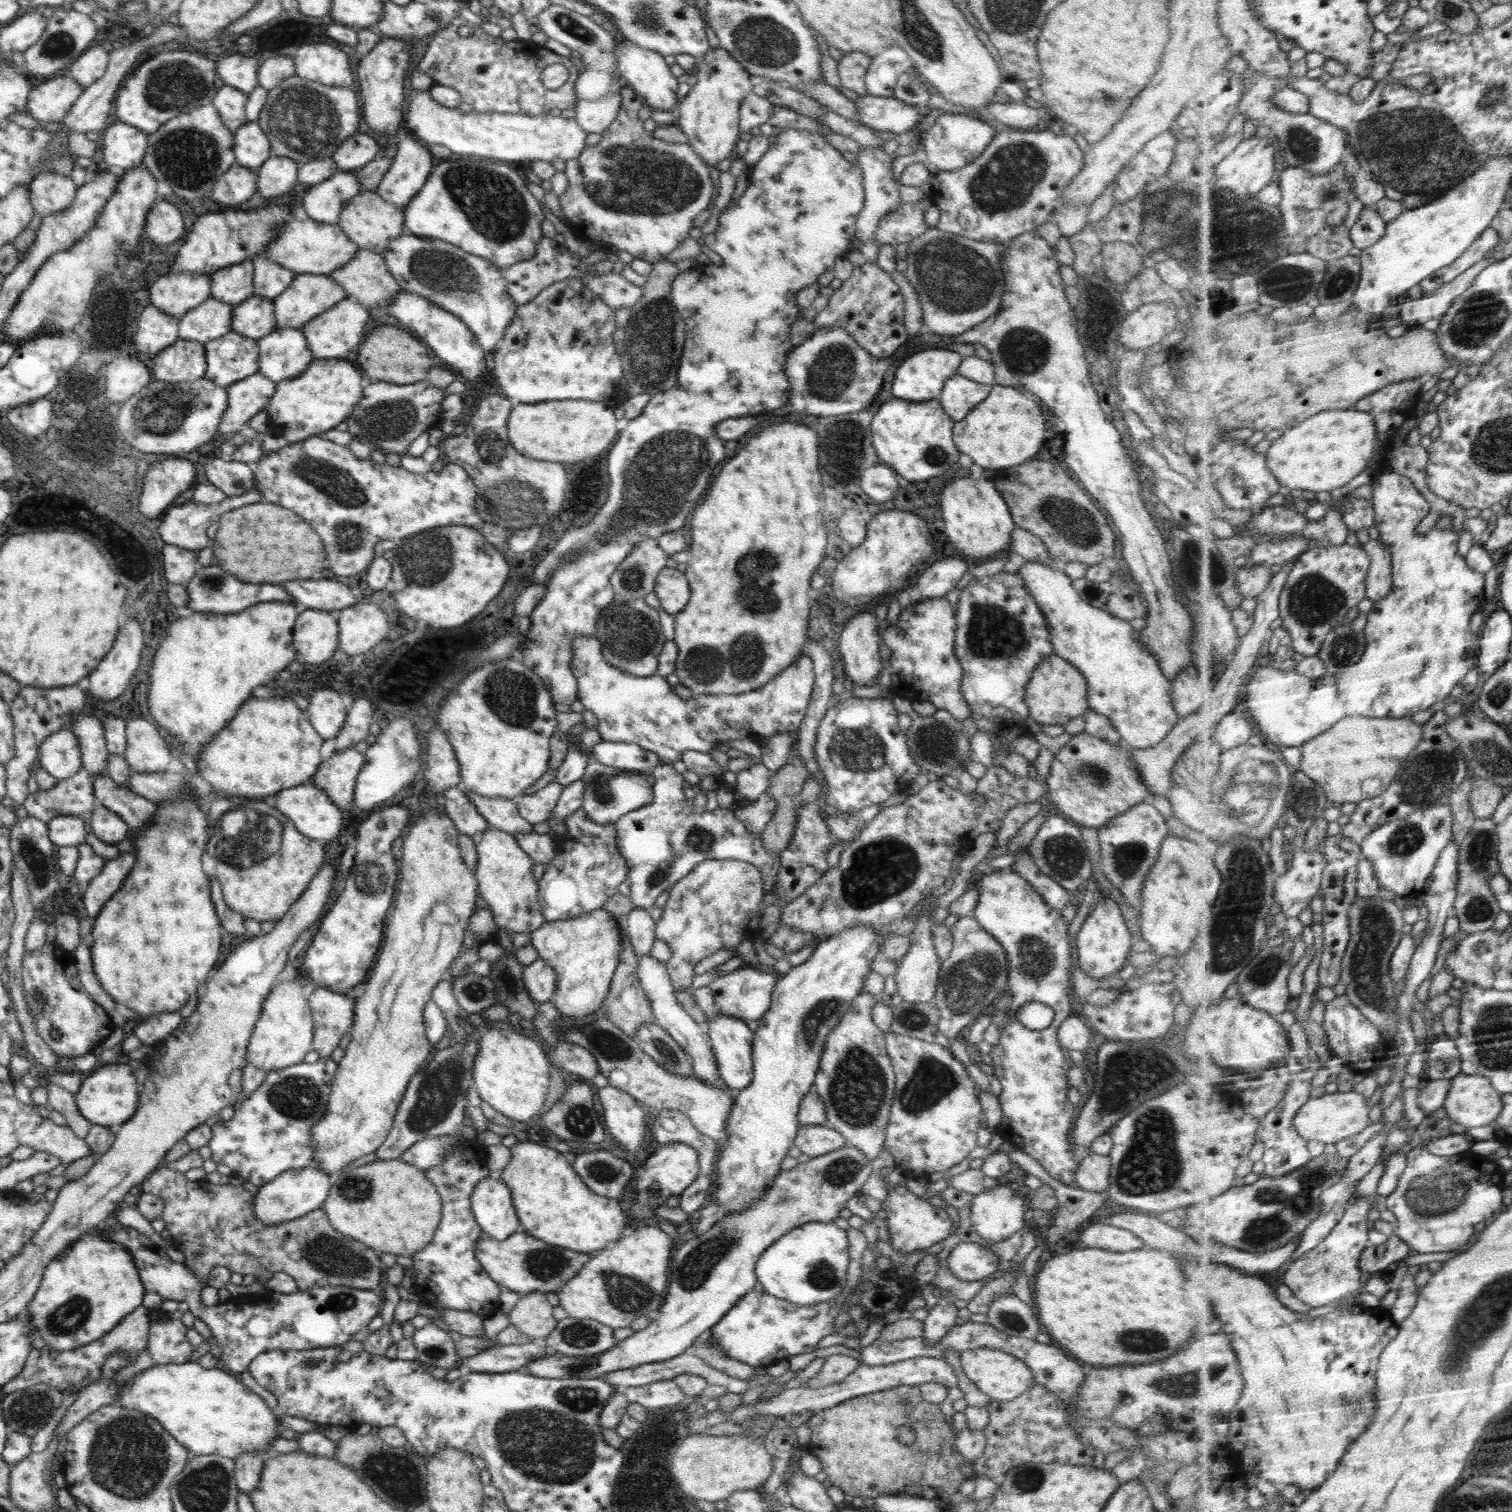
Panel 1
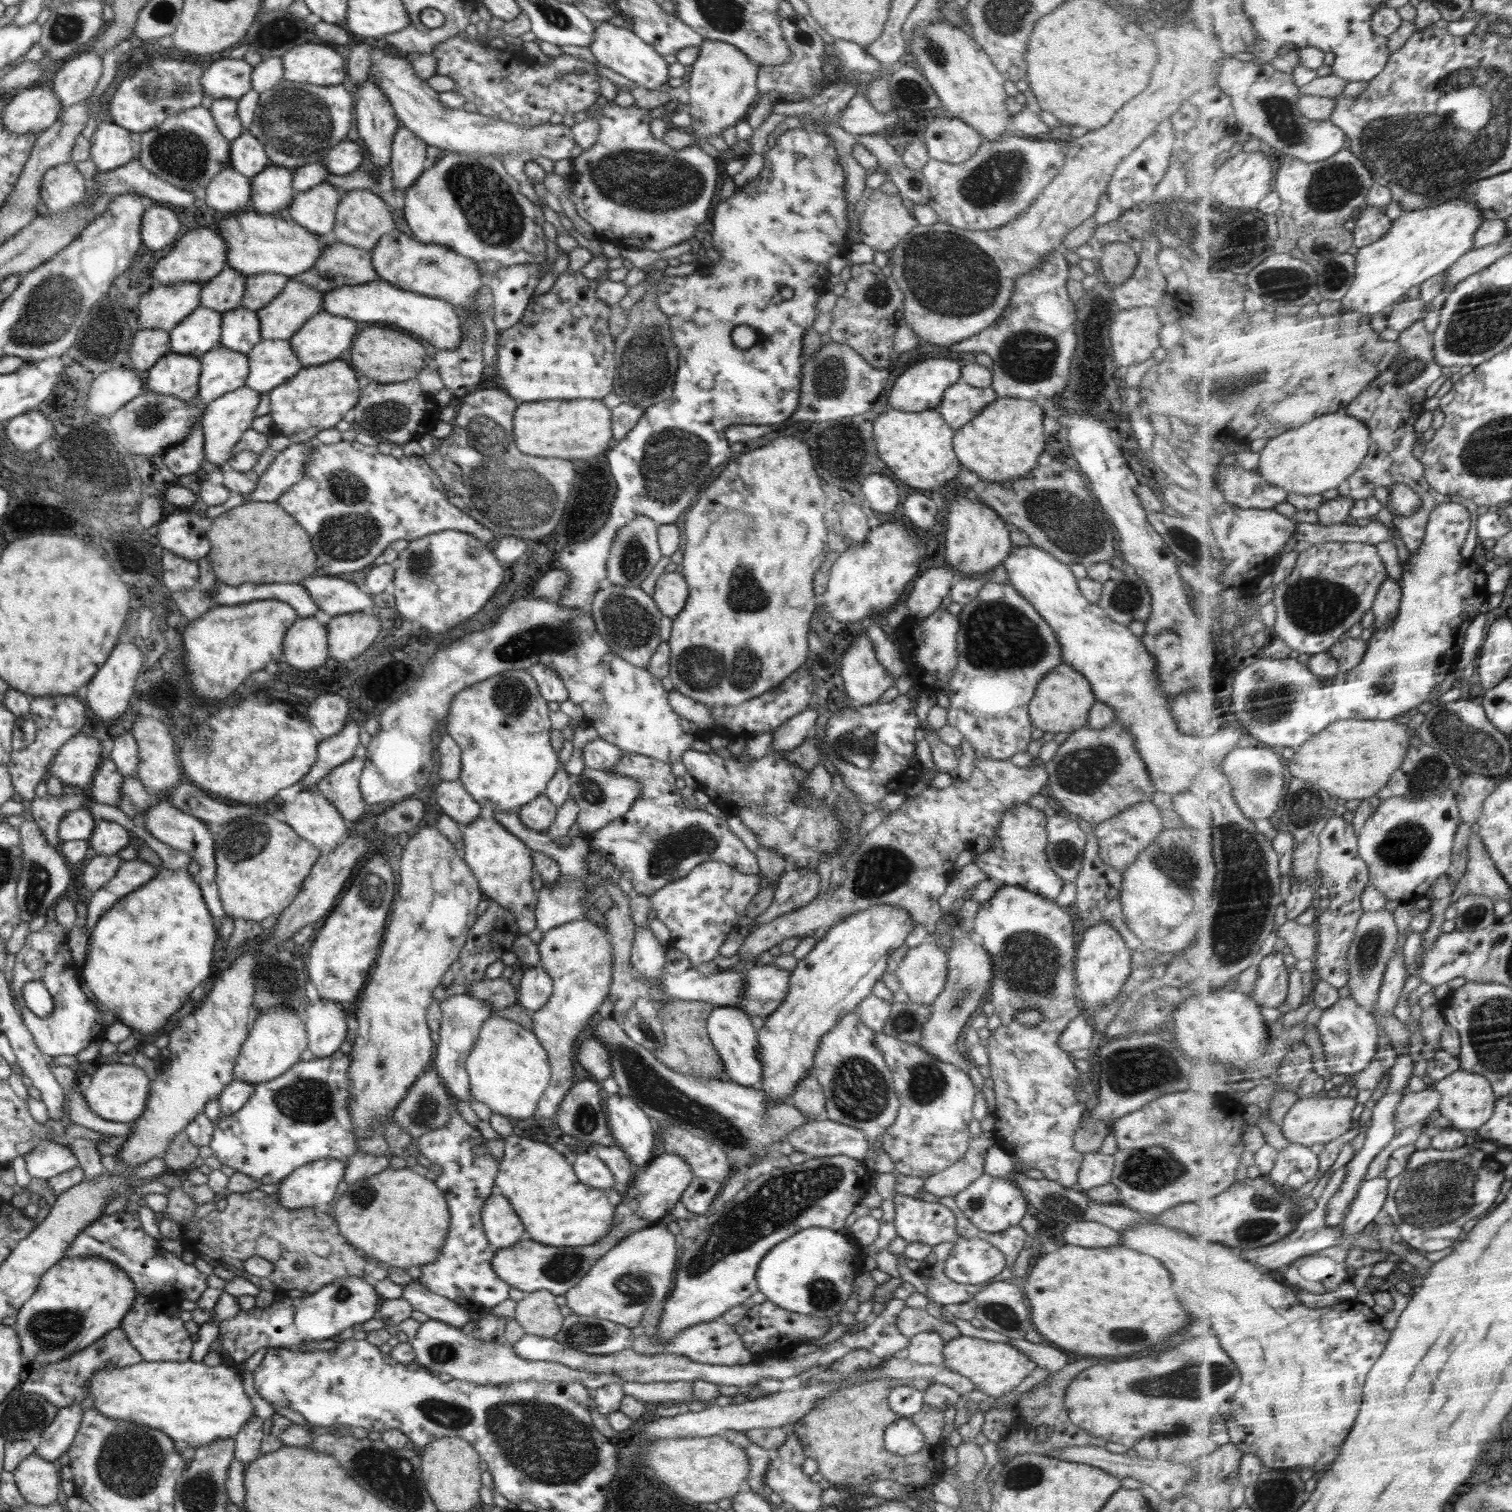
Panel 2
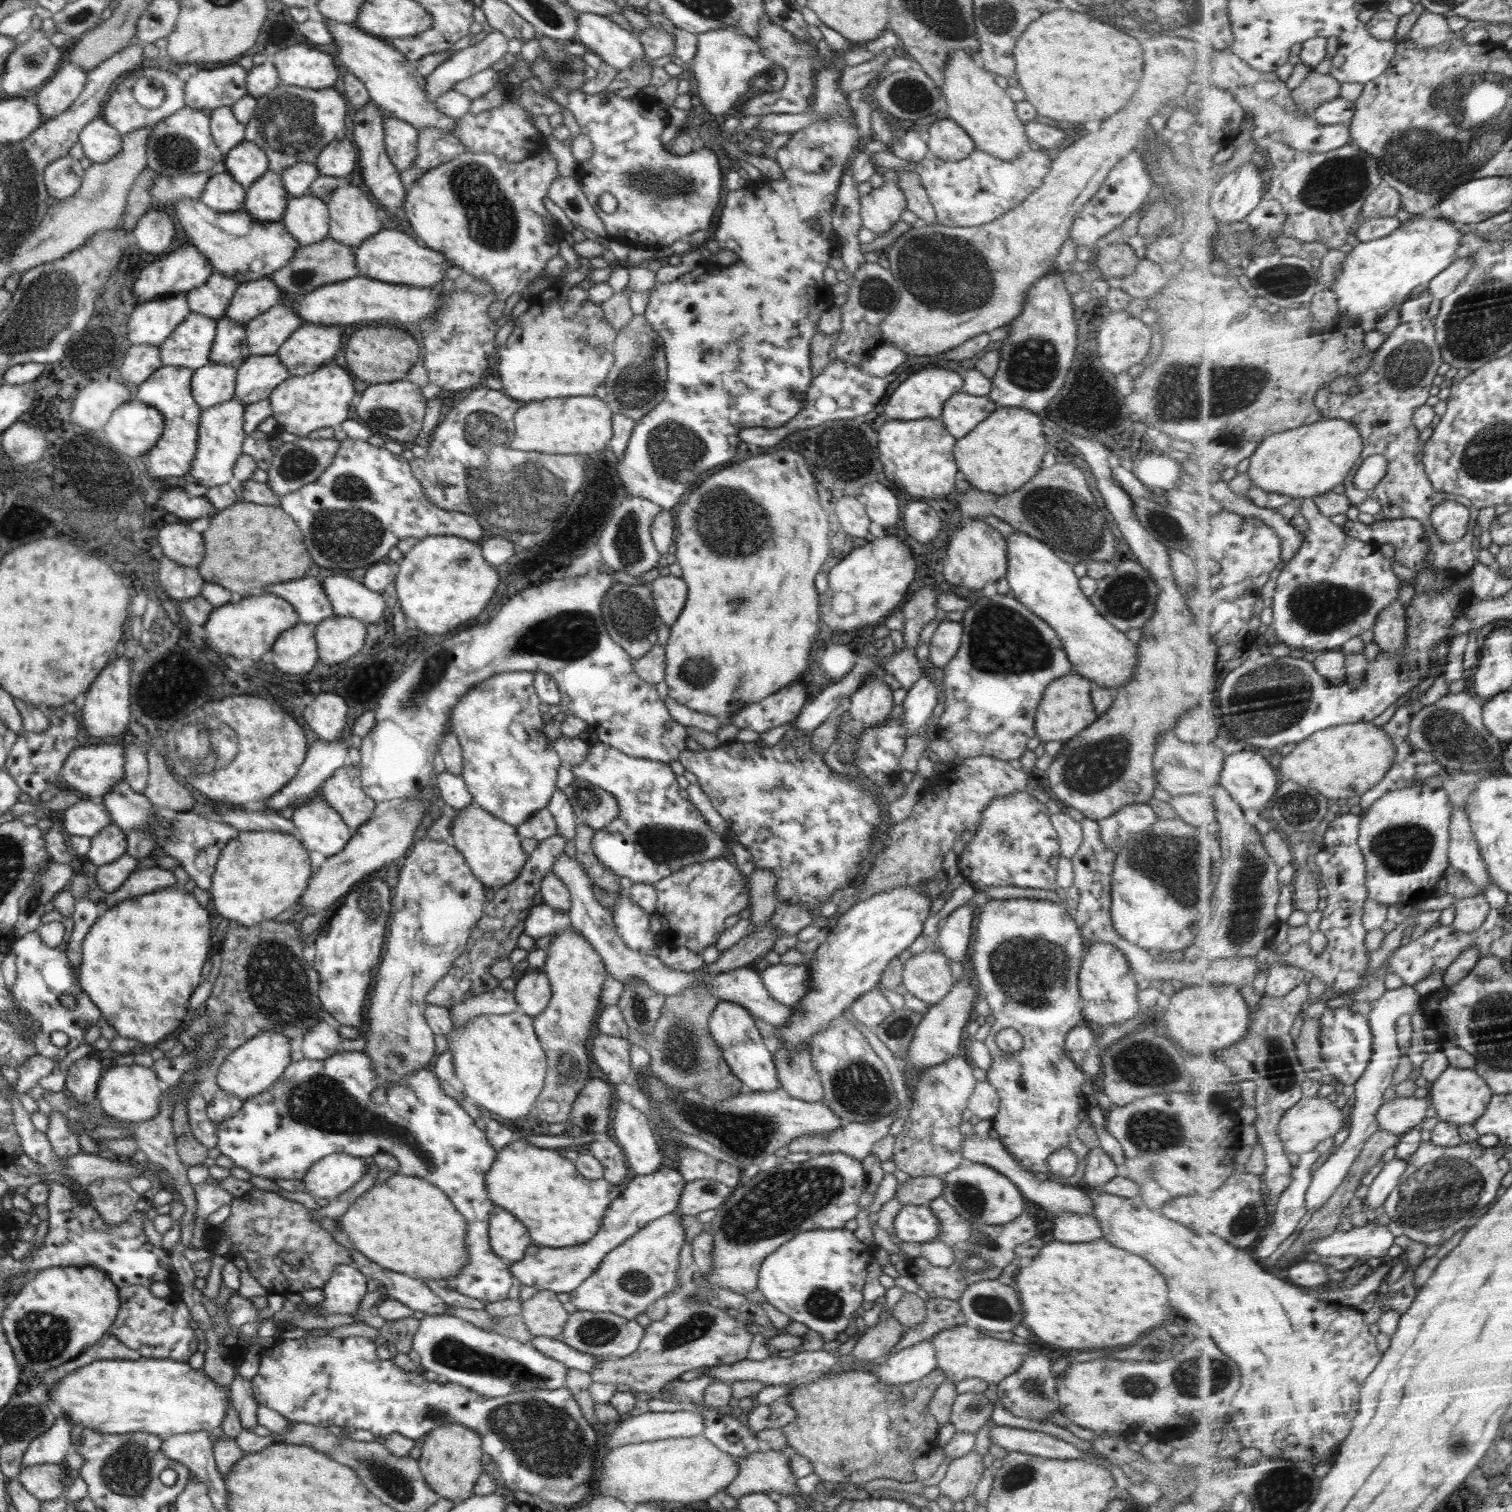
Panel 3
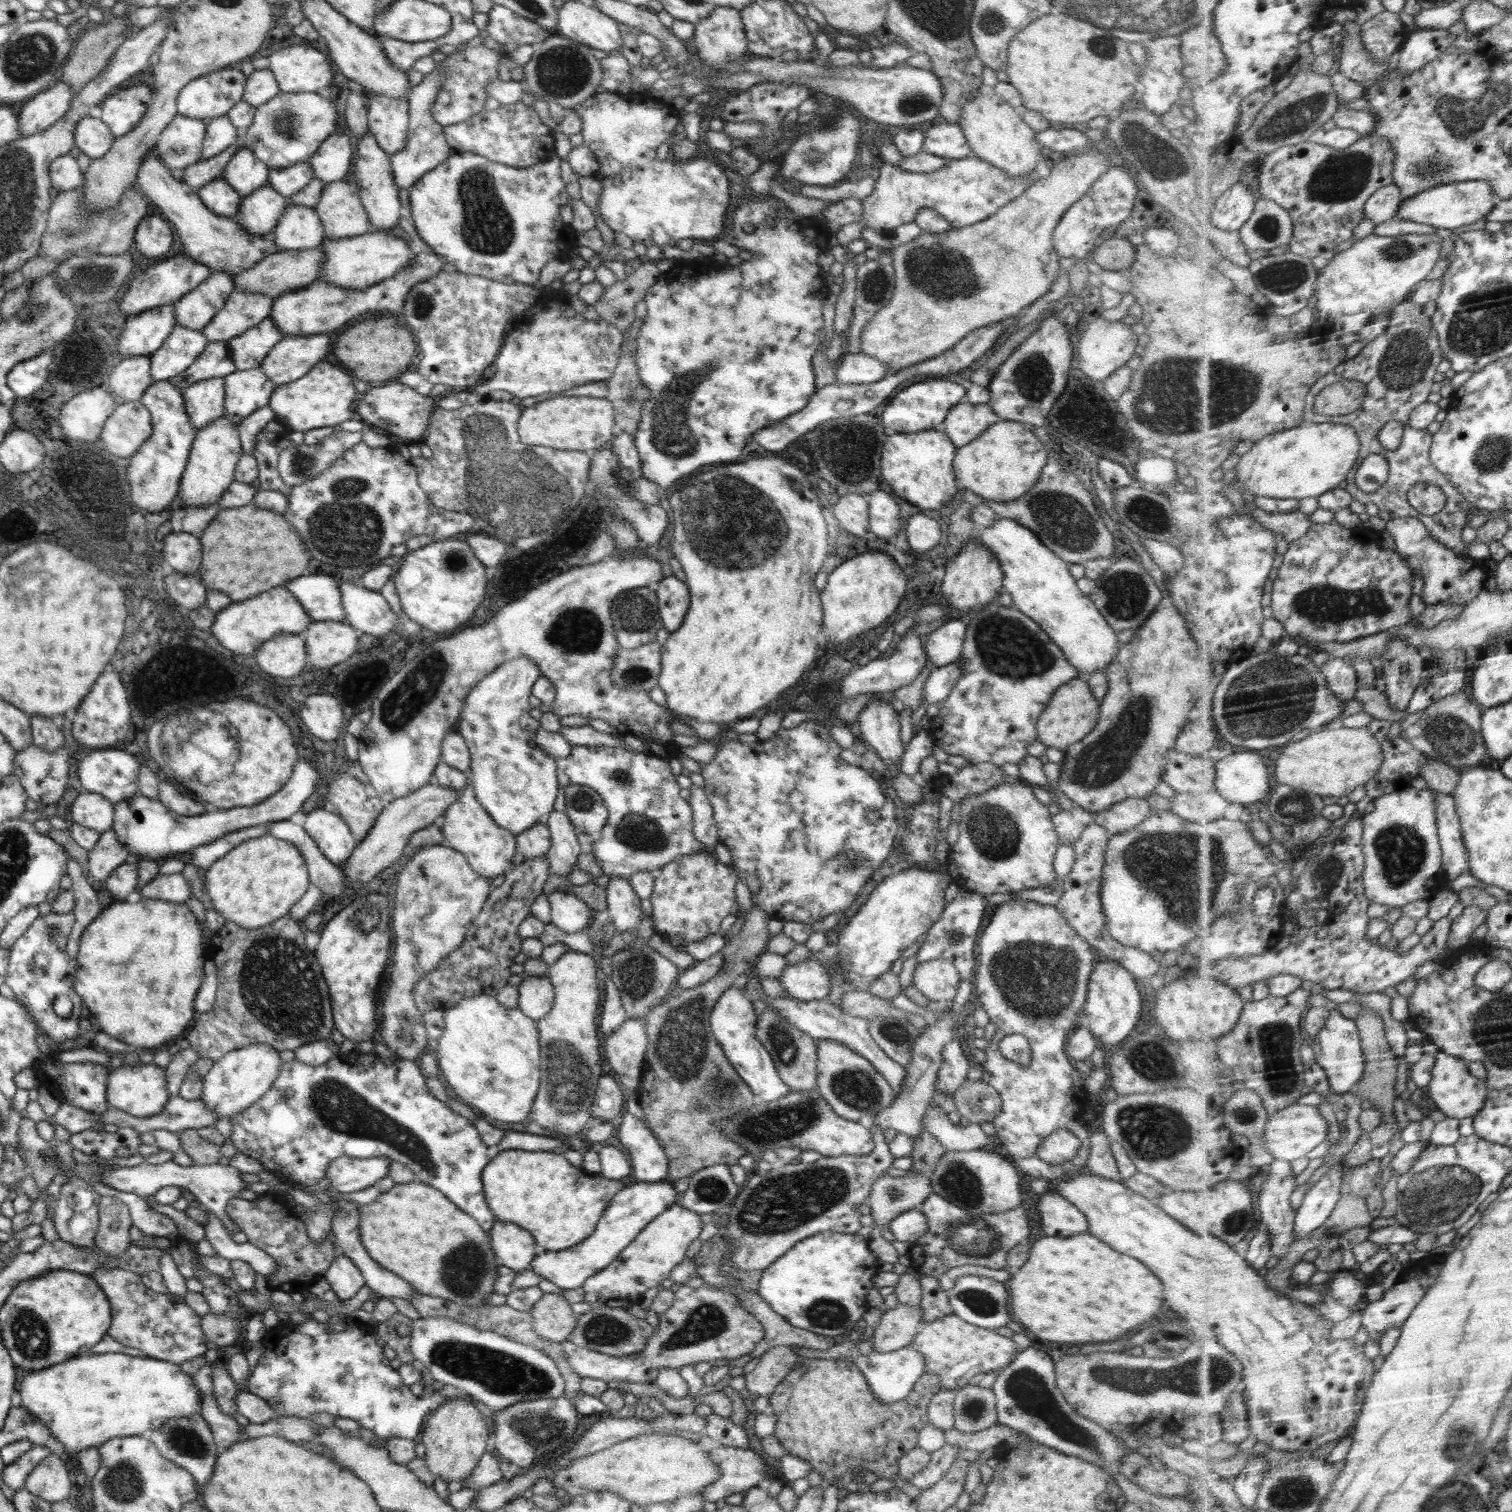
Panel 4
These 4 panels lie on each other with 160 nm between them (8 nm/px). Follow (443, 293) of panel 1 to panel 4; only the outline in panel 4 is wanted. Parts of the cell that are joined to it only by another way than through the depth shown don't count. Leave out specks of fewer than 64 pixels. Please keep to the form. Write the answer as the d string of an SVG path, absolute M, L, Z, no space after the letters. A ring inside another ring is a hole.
M368 231L350 238L325 238L322 246L325 258L316 280L344 290L366 290L378 282L394 277L415 259L408 244L398 237L390 236L387 231Z

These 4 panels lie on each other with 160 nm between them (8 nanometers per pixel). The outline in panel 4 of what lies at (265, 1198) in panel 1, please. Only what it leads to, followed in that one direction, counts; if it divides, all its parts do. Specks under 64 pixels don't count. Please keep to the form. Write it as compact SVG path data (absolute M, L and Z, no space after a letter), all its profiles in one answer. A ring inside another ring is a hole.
M341 1156L328 1164L325 1177L329 1180L330 1189L338 1190L340 1193L356 1192L372 1186L381 1178L387 1176L389 1164L392 1161L394 1160L382 1156L372 1158Z

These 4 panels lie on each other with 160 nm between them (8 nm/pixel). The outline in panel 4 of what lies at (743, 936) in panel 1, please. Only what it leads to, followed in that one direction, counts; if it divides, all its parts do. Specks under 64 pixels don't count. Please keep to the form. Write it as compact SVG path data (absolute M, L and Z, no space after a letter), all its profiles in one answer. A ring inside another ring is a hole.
M702 852L681 856L666 863L657 871L652 895L647 902L656 932L661 936L681 936L694 942L718 933L720 922L726 916L739 915L740 909L735 896L739 878L732 866L718 861L716 856Z

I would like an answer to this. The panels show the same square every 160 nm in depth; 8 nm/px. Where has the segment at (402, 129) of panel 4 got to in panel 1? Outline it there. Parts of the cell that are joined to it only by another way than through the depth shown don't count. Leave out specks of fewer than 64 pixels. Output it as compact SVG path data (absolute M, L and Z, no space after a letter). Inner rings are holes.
M406 136L398 143L398 151L375 193L386 202L405 208L428 180L436 164L434 160L425 144Z

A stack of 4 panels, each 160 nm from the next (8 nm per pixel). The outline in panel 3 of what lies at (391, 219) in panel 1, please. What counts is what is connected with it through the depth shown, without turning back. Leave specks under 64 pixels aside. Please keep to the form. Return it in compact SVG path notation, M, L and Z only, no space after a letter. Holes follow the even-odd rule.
M340 183L326 204L329 237L346 246L358 248L383 228L374 204L356 186Z

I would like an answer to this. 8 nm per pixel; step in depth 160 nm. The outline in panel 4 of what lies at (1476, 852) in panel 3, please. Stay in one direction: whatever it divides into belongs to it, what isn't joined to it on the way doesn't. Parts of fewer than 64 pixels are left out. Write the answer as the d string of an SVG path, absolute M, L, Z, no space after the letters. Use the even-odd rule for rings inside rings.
M1436 792L1438 826L1442 836L1442 848L1445 850L1445 865L1450 880L1460 878L1471 870L1471 856L1464 840L1462 820L1458 816L1456 800L1452 795Z

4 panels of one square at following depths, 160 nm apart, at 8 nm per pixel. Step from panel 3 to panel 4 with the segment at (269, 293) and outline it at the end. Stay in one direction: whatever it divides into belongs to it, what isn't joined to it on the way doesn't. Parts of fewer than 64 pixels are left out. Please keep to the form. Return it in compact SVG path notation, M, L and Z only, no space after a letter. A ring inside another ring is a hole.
M235 289L224 307L203 328L207 344L226 342L246 333L246 330L270 316L272 304L273 300L264 293L252 294Z

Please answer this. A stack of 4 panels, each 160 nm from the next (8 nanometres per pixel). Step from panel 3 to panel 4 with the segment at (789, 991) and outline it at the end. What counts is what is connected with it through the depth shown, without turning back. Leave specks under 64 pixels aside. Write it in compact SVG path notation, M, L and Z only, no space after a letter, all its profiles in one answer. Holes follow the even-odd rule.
M811 956L783 968L779 981L791 999L823 1000L830 992L830 975L818 959Z

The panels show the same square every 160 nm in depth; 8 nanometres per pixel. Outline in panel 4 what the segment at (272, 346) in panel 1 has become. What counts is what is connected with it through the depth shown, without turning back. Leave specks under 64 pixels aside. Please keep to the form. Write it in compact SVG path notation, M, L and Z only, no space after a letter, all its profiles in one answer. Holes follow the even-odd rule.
M260 367L234 371L224 377L224 384L223 417L231 420L235 426L254 414L258 408L268 406L275 387Z

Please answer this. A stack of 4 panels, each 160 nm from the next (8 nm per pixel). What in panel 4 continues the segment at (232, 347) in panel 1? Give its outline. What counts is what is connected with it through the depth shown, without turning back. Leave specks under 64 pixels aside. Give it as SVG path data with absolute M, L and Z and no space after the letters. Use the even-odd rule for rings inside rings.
M224 377L209 378L187 386L182 392L190 426L200 430L224 415Z

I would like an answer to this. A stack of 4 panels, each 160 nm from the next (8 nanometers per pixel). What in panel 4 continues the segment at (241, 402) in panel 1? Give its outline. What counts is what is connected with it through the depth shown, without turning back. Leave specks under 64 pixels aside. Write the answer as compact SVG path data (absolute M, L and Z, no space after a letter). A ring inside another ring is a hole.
M218 418L197 430L179 486L183 509L219 504L234 481L235 468L243 453L239 432L231 420Z

